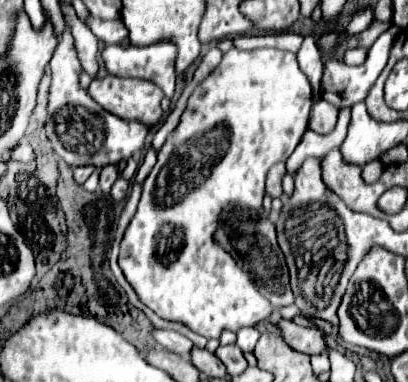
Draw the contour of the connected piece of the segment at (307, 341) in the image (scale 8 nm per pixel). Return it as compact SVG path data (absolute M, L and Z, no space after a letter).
M272 312L268 320L282 330L282 338L286 340L286 344L290 344L290 348L304 352L304 354L324 352L326 344L324 344L324 332L320 328L304 328L288 320L284 322L280 312Z

